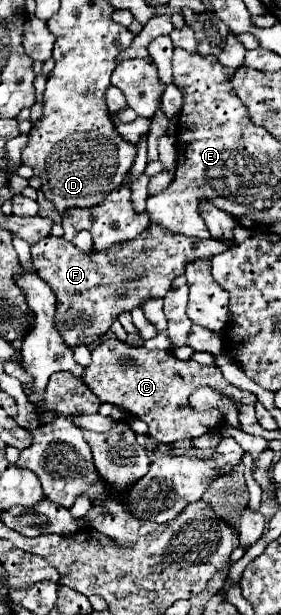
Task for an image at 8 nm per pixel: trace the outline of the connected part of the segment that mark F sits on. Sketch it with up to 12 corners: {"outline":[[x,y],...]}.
{"outline":[[153,225],[85,255],[63,237],[31,247],[69,347],[165,297],[187,263],[233,245]]}

